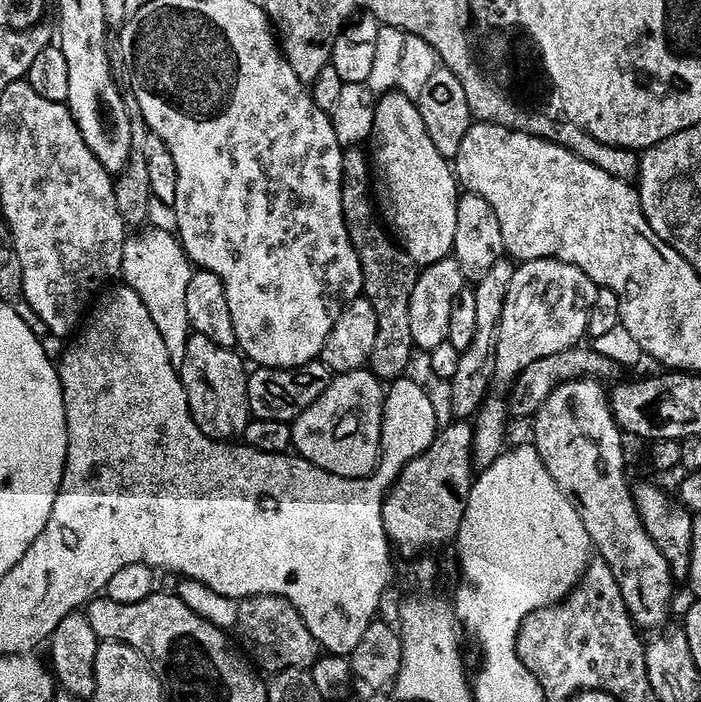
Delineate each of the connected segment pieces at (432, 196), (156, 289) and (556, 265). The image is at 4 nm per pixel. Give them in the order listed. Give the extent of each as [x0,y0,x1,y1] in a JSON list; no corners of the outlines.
[[370,91,462,268],[120,197,194,366],[496,260,596,385]]

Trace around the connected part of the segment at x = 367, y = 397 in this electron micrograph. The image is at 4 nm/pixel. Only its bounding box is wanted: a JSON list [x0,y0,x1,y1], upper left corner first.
[291,370,385,480]

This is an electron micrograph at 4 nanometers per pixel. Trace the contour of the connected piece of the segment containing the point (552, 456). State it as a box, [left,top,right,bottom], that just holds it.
[534,378,672,629]

